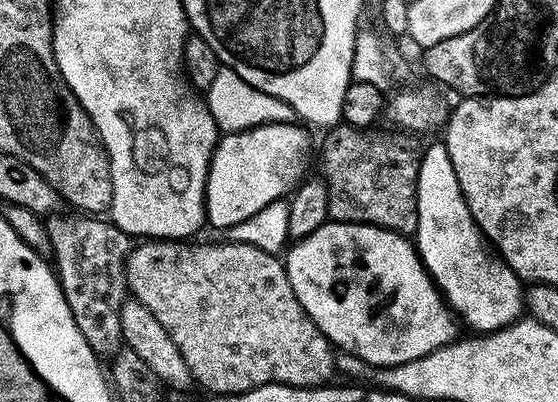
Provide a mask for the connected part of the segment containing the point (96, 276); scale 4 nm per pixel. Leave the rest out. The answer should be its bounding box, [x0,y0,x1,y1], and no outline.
[45,214,131,358]

